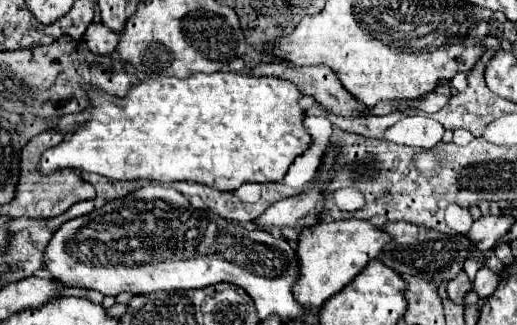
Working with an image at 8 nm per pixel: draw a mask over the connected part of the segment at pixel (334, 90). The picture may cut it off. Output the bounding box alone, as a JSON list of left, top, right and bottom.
[251,62,363,116]

